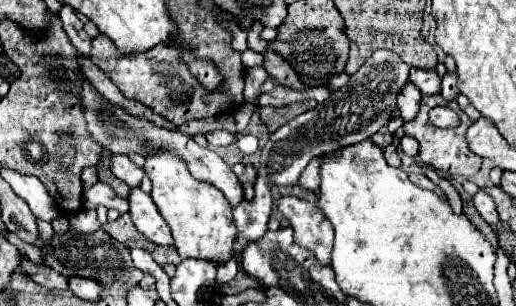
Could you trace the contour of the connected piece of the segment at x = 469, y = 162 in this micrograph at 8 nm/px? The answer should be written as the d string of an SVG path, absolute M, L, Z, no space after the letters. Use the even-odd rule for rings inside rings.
M433 94L433 96L423 96L419 114L415 116L415 120L405 122L403 130L405 130L407 136L413 136L413 138L421 144L421 148L419 148L419 158L421 158L421 162L429 164L429 166L435 168L435 170L445 170L445 172L449 172L449 174L459 174L459 176L471 178L471 176L481 168L481 162L483 162L477 154L473 154L473 152L469 150L469 146L467 146L467 142L465 142L467 128L469 128L473 122L475 122L475 120L469 118L469 116L459 108L457 100L447 102L447 100L443 100L441 94ZM435 106L449 106L449 108L453 108L453 110L461 116L461 124L459 124L457 128L435 128L435 126L431 126L429 120L427 120L427 114L429 114L429 110L435 108Z

